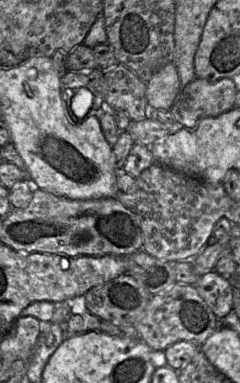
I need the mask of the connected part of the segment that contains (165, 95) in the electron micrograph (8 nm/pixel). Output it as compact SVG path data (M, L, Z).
M169 63L146 82L146 99L150 110L170 110L180 91L177 68L174 63Z

